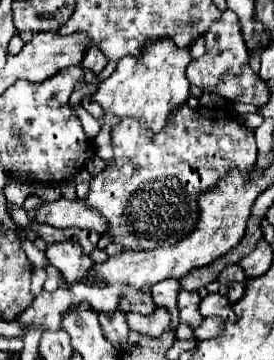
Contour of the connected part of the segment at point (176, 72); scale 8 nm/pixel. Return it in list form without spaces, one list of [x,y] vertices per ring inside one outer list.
[[[171,39],[147,43],[147,49],[143,49],[143,55],[139,59],[123,57],[117,63],[115,73],[99,83],[91,99],[97,101],[115,119],[145,121],[147,129],[159,133],[167,125],[169,115],[181,105],[185,105],[185,101],[189,99],[189,81],[185,75],[185,67],[189,65],[189,61],[189,49],[175,47]]]

